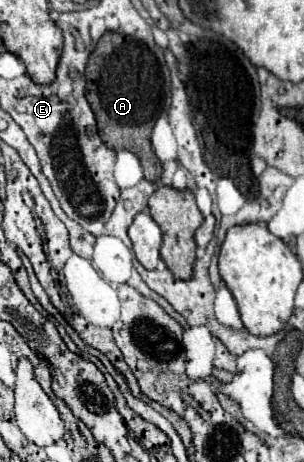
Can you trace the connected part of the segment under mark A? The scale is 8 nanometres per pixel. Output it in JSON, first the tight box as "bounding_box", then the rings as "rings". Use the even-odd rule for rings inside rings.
{"bounding_box":[86,31,164,181],"rings":[[[106,31],[98,39],[86,65],[86,99],[98,119],[98,133],[106,147],[136,153],[144,167],[144,177],[156,181],[162,165],[152,151],[150,133],[164,109],[164,81],[154,53],[132,37]]]}

